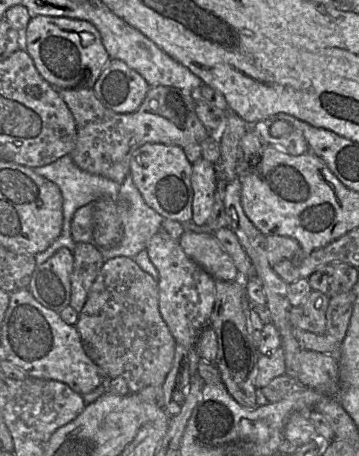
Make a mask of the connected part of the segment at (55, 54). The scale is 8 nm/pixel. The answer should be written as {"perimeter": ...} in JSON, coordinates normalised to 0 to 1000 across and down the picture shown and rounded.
{"perimeter":[[[92,35],[67,66],[67,110],[150,193],[259,195],[306,125],[262,55],[187,37]]]}

